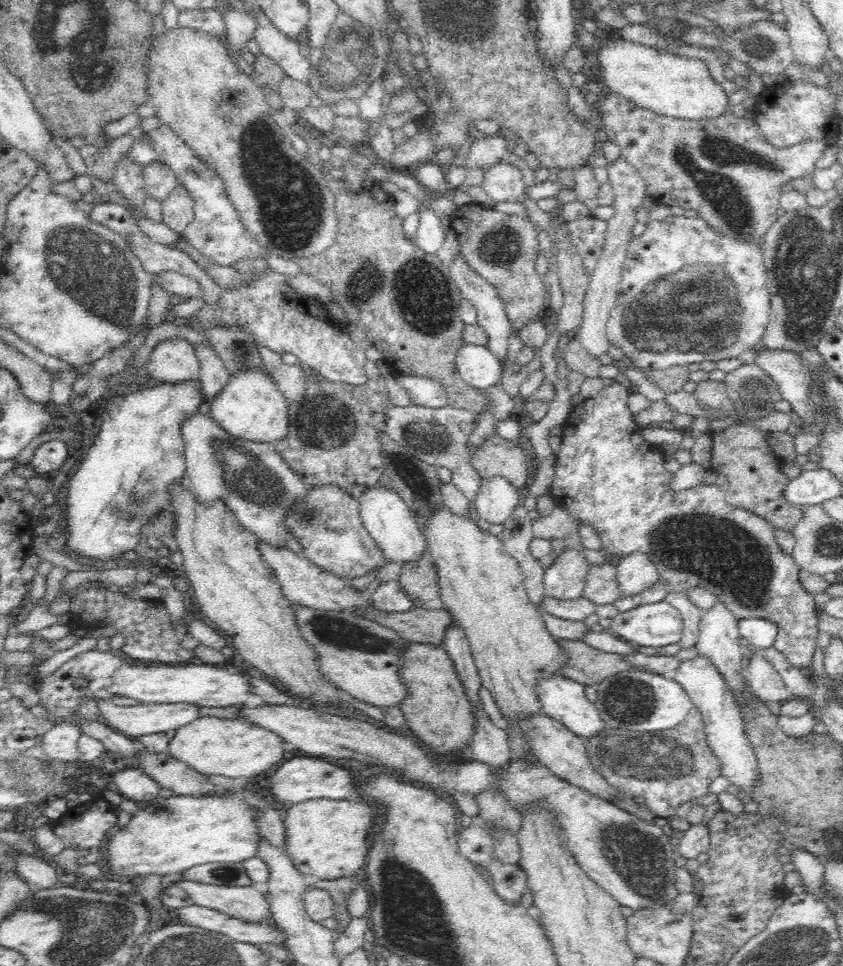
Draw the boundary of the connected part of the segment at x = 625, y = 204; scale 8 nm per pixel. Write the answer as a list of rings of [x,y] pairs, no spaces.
[[[621,156],[606,166],[608,182],[616,194],[612,209],[614,216],[608,219],[608,232],[606,232],[606,244],[602,250],[602,256],[596,264],[592,276],[589,276],[589,288],[583,300],[583,321],[573,333],[573,337],[588,352],[591,358],[599,360],[604,354],[608,354],[610,348],[607,340],[606,327],[610,311],[614,308],[618,284],[622,275],[622,266],[627,256],[629,243],[633,240],[633,227],[637,224],[636,214],[647,202],[646,185],[640,173],[626,162]]]

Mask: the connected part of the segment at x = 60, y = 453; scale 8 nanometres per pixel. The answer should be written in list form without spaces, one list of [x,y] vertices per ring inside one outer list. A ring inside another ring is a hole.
[[[59,439],[43,442],[31,457],[32,468],[38,476],[47,476],[51,470],[68,466],[68,444]]]

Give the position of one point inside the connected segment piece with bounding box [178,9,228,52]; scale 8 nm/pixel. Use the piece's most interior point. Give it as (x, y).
(210, 21)

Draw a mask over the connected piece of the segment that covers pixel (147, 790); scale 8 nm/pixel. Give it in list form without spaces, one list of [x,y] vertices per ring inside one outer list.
[[[136,765],[118,770],[114,776],[114,788],[124,798],[138,804],[155,801],[161,789],[153,778],[142,773]]]

